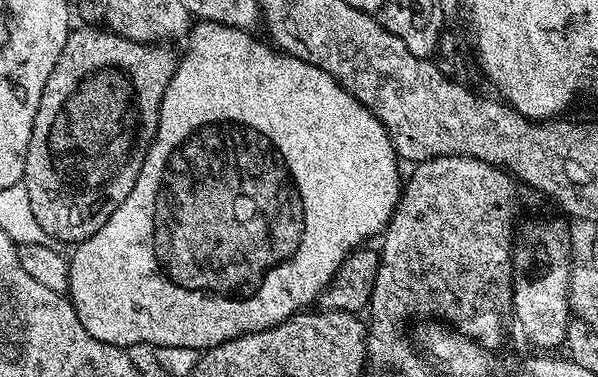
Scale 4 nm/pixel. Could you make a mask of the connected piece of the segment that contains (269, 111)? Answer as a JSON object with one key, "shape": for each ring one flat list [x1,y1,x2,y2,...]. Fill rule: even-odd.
{"shape":[[197,21,189,29,186,35,188,47,184,54,182,50,179,55,174,76,170,84,166,84,156,135,143,151,130,196,118,204,114,216,110,216,110,220,106,220,106,224,102,224,94,236,79,243,73,249,76,251,70,254,67,297,82,328,86,328,94,340,125,348,173,346,203,352,231,338,276,326,294,314,307,311,311,307,308,305,319,299,328,282,338,272,344,258,353,250,363,247,369,241,367,238,375,234,377,237,391,220,400,199,402,174,400,178,400,170,396,167,396,150,388,130,350,91,322,68,286,54,267,41,259,42,254,35,239,30,237,26,223,26,217,22]]}

